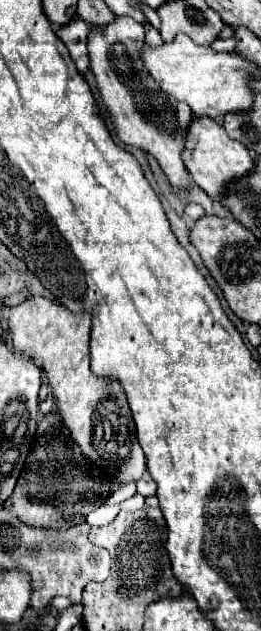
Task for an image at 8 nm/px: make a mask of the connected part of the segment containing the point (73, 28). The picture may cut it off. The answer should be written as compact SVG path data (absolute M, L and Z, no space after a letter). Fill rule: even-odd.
M76 18L68 26L60 26L56 30L56 34L66 44L72 60L76 62L78 72L86 74L88 72L88 50L86 50L86 46L88 46L88 34L90 34L88 22L84 22L82 18Z

